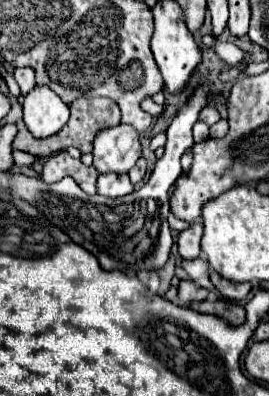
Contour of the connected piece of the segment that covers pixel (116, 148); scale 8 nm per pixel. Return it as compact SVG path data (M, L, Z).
M129 124L105 128L97 132L93 142L93 166L99 174L129 172L141 158L139 134Z

